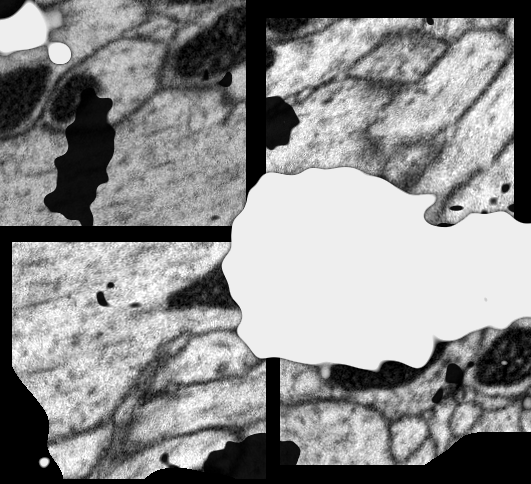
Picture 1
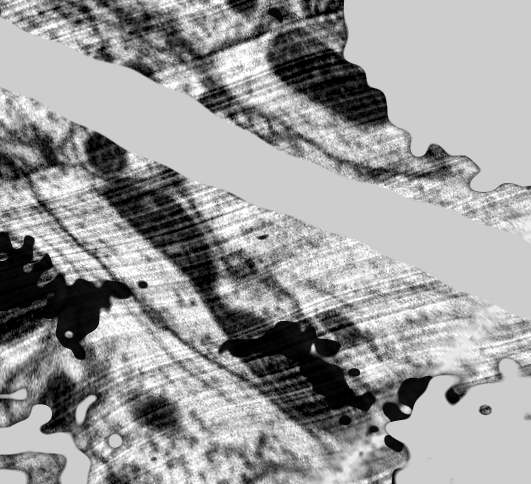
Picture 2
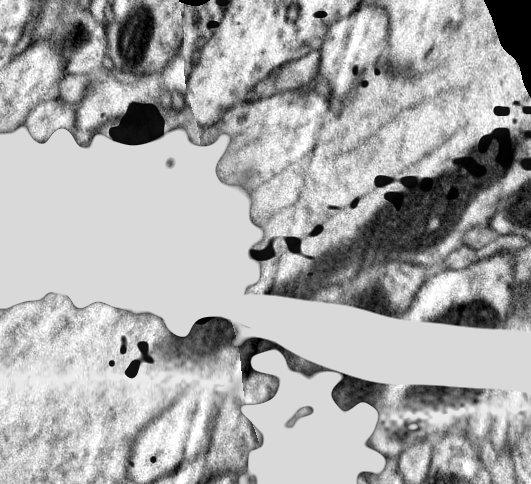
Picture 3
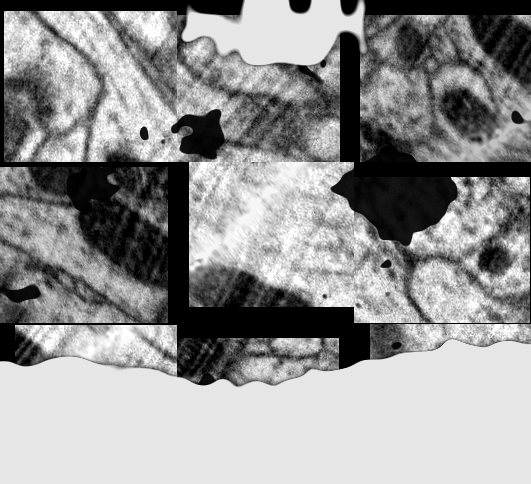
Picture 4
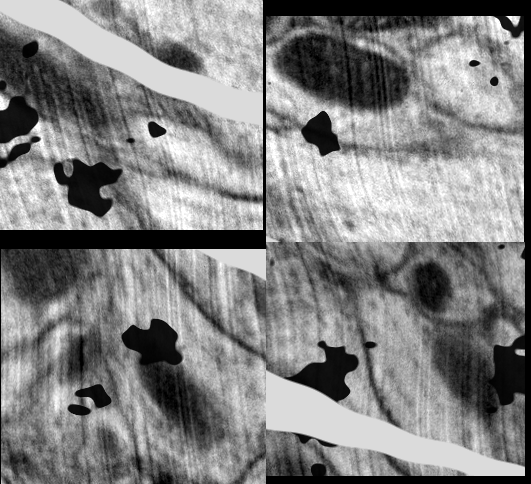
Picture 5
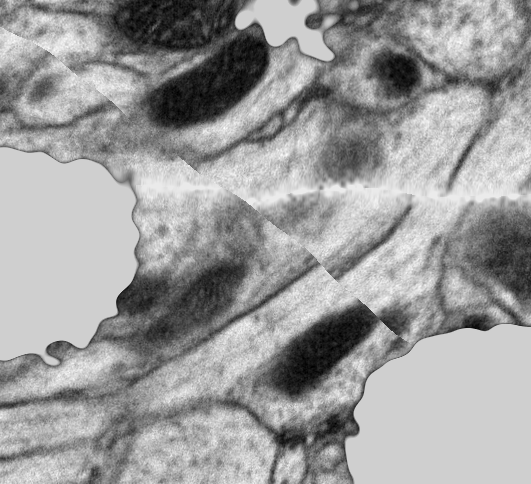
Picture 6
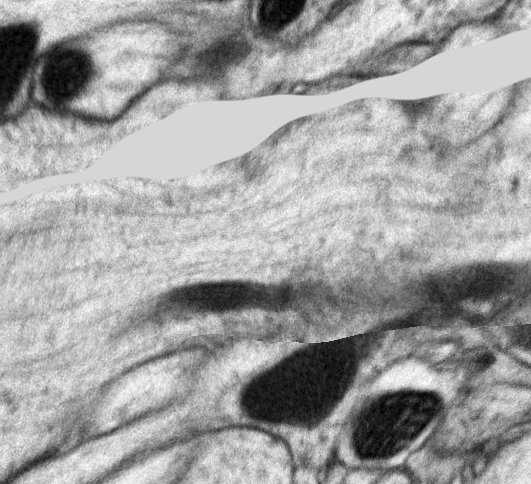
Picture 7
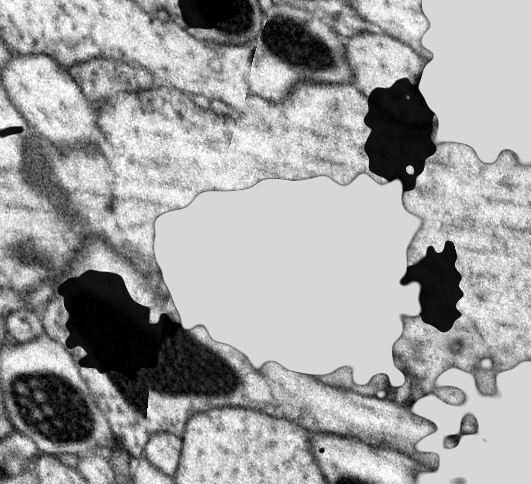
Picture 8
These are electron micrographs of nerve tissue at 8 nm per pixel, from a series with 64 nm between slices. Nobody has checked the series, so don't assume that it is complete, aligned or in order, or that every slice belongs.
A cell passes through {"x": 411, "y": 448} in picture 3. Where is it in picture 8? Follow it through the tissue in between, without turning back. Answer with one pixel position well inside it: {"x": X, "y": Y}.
{"x": 98, "y": 471}

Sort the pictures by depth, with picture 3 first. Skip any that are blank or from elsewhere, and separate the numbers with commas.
3, 7, 8, 1, 4, 6, 5, 2

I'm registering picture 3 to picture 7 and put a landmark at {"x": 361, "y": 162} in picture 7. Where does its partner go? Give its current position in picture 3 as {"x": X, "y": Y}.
{"x": 280, "y": 167}

